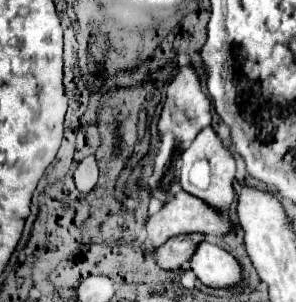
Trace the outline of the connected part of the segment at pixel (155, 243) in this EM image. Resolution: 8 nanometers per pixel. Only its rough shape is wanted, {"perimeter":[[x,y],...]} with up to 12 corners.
{"perimeter":[[179,190],[147,218],[145,256],[173,236],[227,234],[227,216]]}

